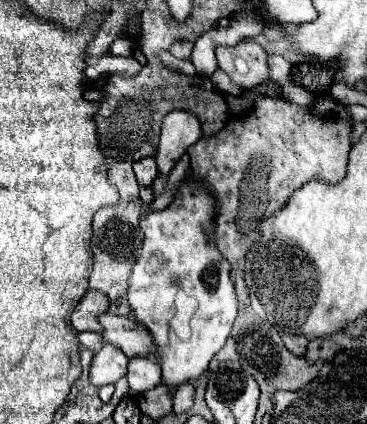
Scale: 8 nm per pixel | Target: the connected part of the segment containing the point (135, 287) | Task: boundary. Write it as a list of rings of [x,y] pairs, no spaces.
[[[190,178],[180,184],[174,202],[164,210],[152,210],[140,218],[144,246],[130,274],[130,318],[144,324],[158,346],[164,386],[176,390],[182,382],[198,380],[210,358],[230,336],[238,298],[230,278],[230,264],[204,230],[214,226],[214,198],[194,186]]]

